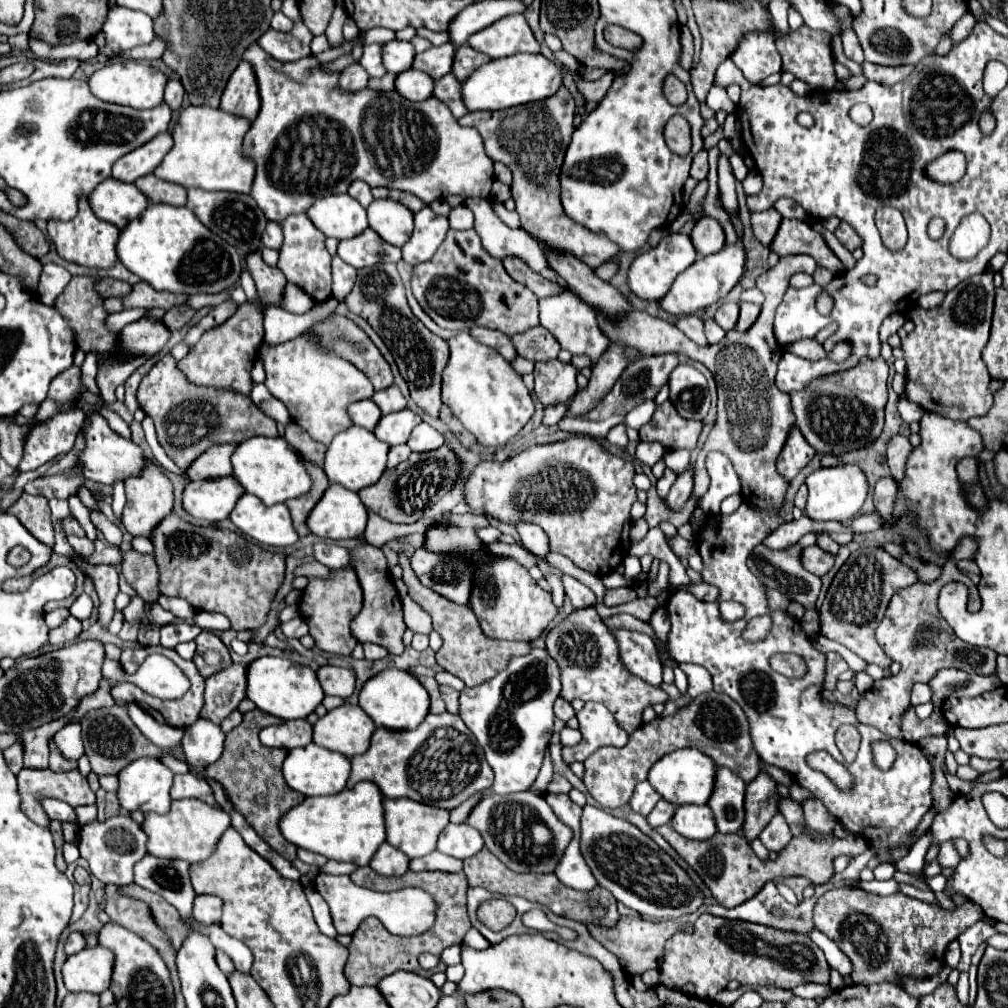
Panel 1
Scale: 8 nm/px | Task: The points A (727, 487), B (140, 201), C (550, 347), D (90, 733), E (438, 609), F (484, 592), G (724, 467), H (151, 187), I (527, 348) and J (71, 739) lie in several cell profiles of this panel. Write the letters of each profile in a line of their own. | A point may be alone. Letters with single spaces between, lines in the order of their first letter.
A G
B
C I
D
E
F
H
J

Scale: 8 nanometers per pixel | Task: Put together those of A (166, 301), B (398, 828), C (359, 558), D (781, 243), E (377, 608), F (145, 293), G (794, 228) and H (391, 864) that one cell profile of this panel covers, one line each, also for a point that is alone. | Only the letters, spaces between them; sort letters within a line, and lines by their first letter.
A F
B
C E
D G
H

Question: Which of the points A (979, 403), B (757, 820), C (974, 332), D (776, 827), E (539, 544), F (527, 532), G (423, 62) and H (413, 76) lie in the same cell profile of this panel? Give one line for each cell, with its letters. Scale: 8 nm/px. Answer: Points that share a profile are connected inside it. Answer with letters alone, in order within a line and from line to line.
A C
B
D
E F
G
H

